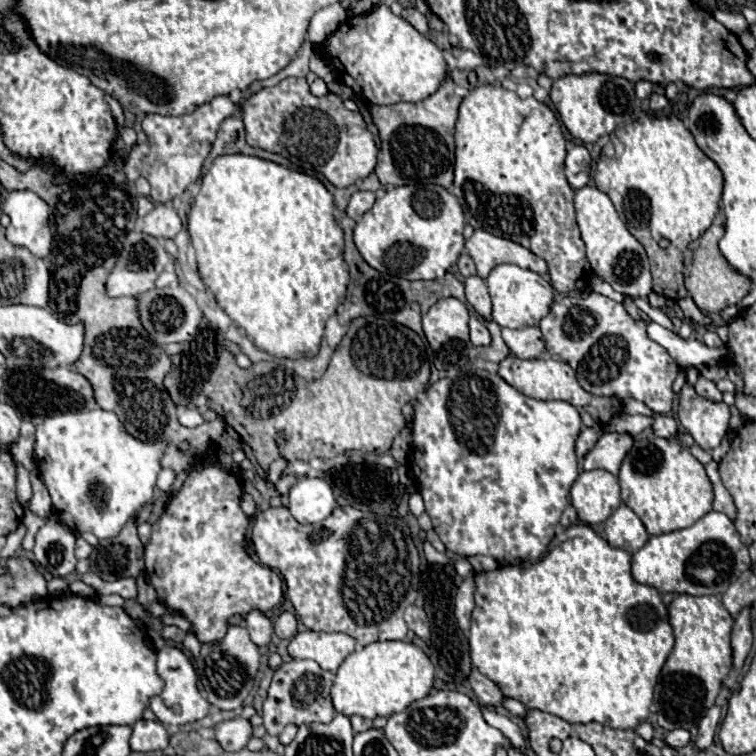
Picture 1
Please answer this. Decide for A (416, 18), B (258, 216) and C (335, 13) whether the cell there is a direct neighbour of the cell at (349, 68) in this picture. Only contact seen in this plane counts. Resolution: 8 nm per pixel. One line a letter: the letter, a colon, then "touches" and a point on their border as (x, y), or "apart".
A: touches (412, 26)
B: apart
C: touches (334, 31)

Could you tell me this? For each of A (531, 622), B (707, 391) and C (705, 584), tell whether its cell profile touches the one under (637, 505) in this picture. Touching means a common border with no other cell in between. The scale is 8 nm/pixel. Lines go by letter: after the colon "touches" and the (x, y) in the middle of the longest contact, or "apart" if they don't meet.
A: apart
B: apart
C: touches (682, 528)

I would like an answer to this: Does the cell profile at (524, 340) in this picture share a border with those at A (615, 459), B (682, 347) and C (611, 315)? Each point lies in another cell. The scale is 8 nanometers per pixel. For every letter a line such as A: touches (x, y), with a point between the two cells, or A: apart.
A: apart
B: apart
C: touches (543, 338)

